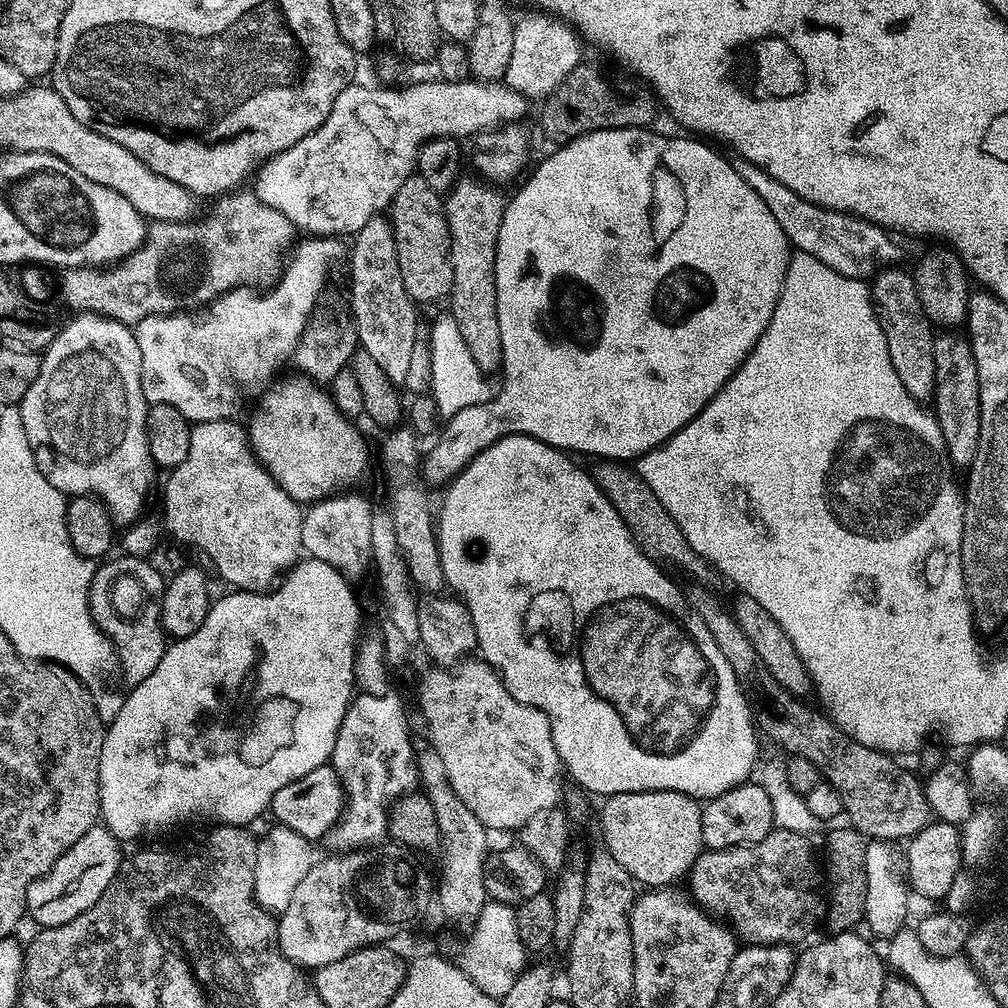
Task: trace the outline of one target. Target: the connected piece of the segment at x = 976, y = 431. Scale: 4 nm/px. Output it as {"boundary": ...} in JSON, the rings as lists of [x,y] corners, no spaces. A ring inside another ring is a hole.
{"boundary":[[[940,334],[935,337],[934,365],[936,391],[934,395],[934,415],[942,430],[942,438],[946,442],[948,460],[953,469],[967,470],[971,468],[978,454],[978,438],[982,430],[980,421],[980,383],[978,370],[974,362],[972,346],[967,339],[960,340],[956,334]]]}

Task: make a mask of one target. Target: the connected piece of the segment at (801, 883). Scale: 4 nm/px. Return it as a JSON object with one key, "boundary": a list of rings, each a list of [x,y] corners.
{"boundary":[[[776,828],[757,844],[701,851],[686,883],[692,887],[697,905],[713,917],[723,918],[737,941],[748,946],[796,946],[799,940],[807,941],[816,923],[826,916],[822,868],[816,865],[816,852],[808,839],[805,833]]]}

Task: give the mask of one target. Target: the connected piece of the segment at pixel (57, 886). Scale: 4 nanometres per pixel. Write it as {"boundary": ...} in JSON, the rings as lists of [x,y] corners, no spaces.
{"boundary":[[[97,826],[86,830],[86,834],[82,834],[82,838],[78,838],[78,842],[74,842],[74,846],[70,846],[70,850],[66,850],[66,854],[58,858],[58,862],[54,862],[54,866],[47,874],[38,877],[28,887],[27,915],[33,916],[40,928],[53,928],[62,926],[70,922],[70,918],[78,918],[78,914],[90,910],[90,906],[94,906],[94,902],[102,898],[106,886],[110,886],[110,882],[120,871],[122,863],[120,848],[121,841],[117,840],[107,828]]]}

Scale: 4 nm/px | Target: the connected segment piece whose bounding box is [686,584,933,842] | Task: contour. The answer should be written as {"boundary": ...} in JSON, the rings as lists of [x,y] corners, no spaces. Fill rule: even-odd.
{"boundary":[[[692,584],[686,588],[686,595],[698,618],[706,622],[706,630],[710,630],[710,638],[714,638],[718,650],[722,650],[722,658],[730,662],[740,687],[750,701],[757,729],[763,735],[765,732],[777,744],[775,747],[789,757],[797,756],[814,762],[823,783],[838,790],[838,798],[842,798],[844,807],[843,815],[848,816],[847,823],[851,827],[857,828],[869,841],[902,842],[917,836],[930,823],[933,814],[926,802],[921,777],[907,772],[896,761],[899,759],[889,753],[862,746],[862,742],[846,735],[819,707],[811,708],[807,699],[783,688],[778,678],[770,674],[762,658],[758,658],[754,642],[746,638],[746,630],[738,626],[729,605],[723,604],[710,589]]]}

